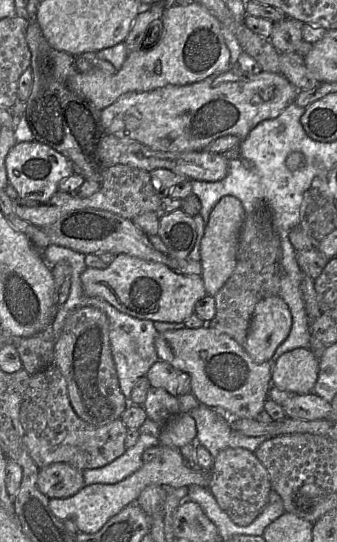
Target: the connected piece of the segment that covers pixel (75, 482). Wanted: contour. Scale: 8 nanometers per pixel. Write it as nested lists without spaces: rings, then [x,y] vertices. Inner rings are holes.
[[[52,463],[39,470],[36,486],[49,499],[68,498],[85,486],[83,471],[67,463]]]

